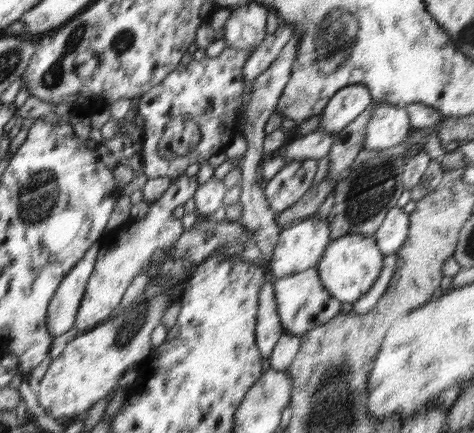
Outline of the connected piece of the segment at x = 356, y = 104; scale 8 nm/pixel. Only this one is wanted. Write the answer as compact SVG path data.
M364 85L344 86L328 101L321 112L318 129L335 135L359 117L372 101L370 91Z

